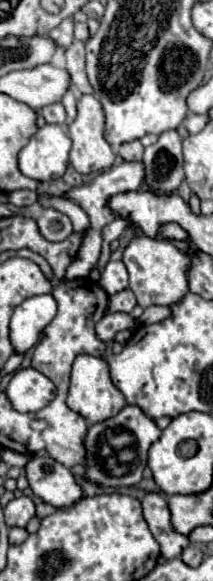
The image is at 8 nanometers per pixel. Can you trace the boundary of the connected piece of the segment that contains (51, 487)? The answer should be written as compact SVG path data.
M30 456L24 472L34 494L54 508L72 506L82 496L82 490L76 484L72 472L54 458Z

